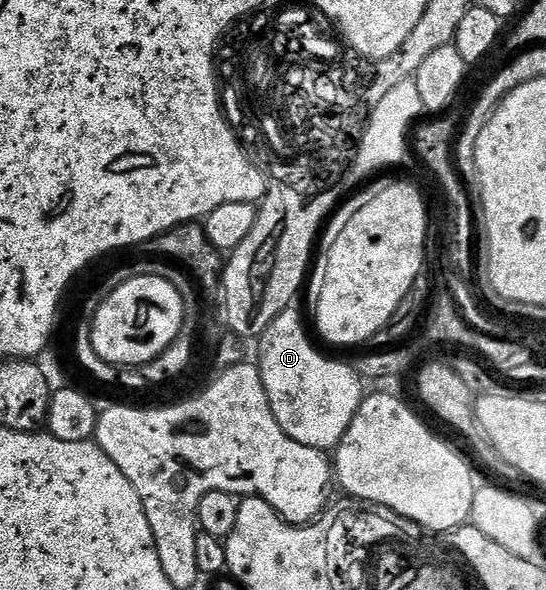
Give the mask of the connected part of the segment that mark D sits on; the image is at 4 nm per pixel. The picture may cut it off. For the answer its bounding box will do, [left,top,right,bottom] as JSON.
[257,304,365,452]

